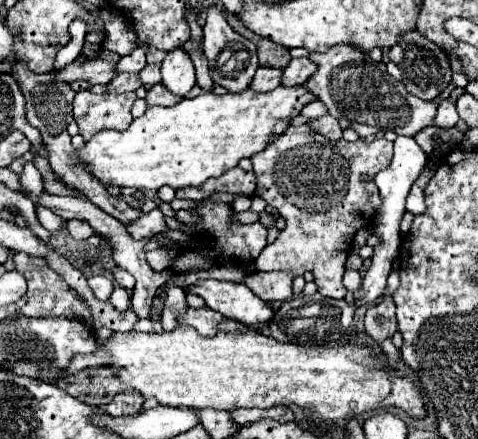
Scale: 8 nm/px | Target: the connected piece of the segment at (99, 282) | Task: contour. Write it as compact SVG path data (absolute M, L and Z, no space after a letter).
M97 275L97 277L89 277L87 279L91 291L95 293L97 299L109 299L111 293L113 293L113 281L111 277L105 277L105 275Z

